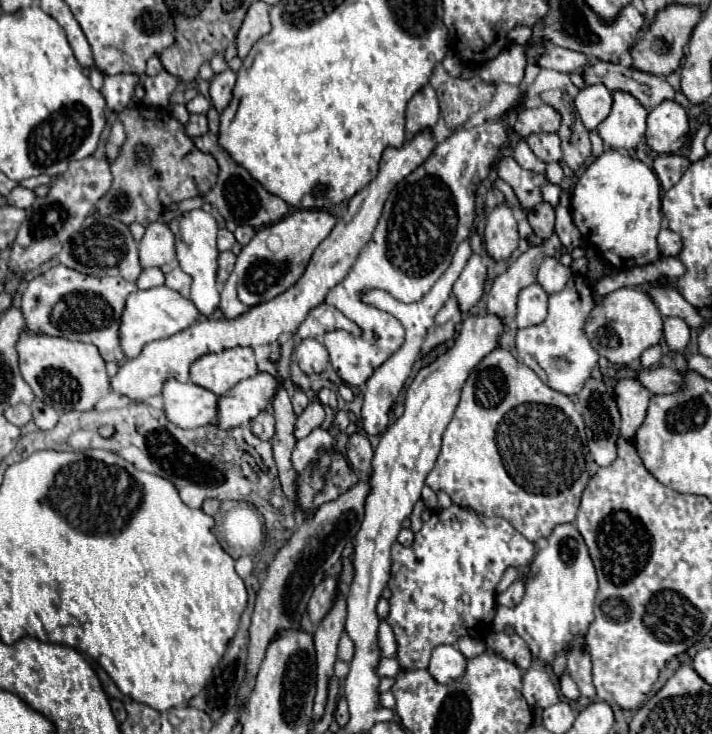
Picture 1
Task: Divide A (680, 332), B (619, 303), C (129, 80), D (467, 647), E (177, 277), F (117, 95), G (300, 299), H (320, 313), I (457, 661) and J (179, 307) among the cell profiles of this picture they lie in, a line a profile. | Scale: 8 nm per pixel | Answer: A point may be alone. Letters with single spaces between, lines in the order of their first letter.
A
B
C F
D
E
G
H
I
J

